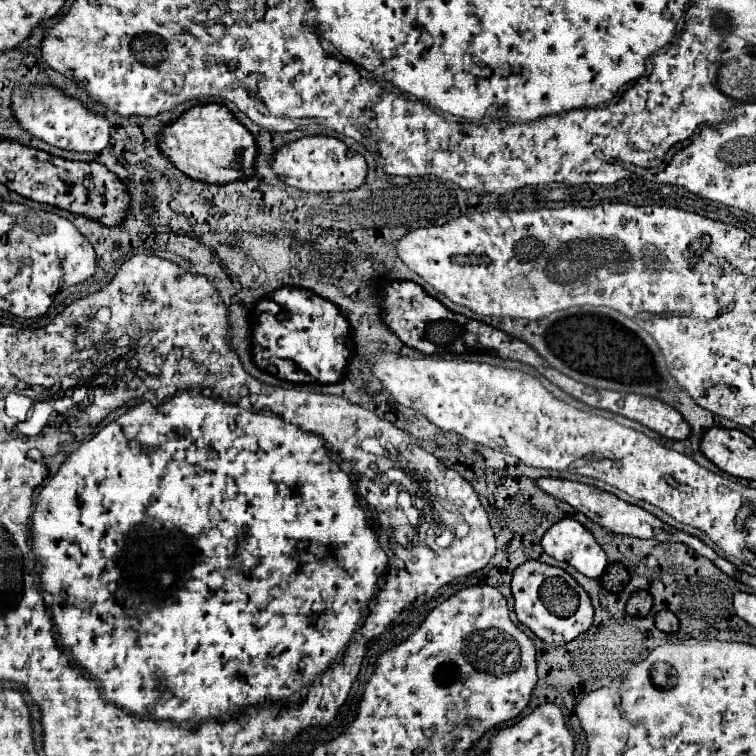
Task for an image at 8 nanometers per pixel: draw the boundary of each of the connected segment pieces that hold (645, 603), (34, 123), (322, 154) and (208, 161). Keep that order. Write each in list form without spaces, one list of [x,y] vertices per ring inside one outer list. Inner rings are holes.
[[[644,590],[634,592],[634,594],[628,598],[628,602],[626,602],[626,612],[628,612],[630,616],[636,616],[636,618],[648,616],[650,608],[652,608],[652,596],[650,596],[648,592],[644,592]]]
[[[14,88],[10,110],[20,126],[34,138],[68,152],[98,154],[108,146],[110,124],[102,114],[88,110],[78,98],[60,88]]]
[[[304,136],[294,142],[288,142],[280,146],[272,158],[270,166],[274,174],[286,182],[288,186],[300,188],[304,192],[342,192],[352,190],[356,186],[364,184],[366,178],[366,160],[348,150],[348,146],[332,136]]]
[[[224,104],[192,106],[178,120],[162,128],[158,138],[160,152],[186,176],[202,182],[224,184],[252,174],[256,142],[252,134],[234,118]]]

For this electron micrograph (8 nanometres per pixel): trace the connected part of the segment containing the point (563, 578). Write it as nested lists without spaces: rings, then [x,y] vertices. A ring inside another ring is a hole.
[[[528,560],[522,566],[518,566],[514,570],[514,578],[512,578],[512,594],[514,594],[514,612],[518,616],[518,620],[528,626],[542,642],[550,644],[550,646],[564,646],[566,642],[578,638],[580,634],[588,632],[592,622],[594,622],[594,608],[590,602],[590,596],[584,592],[584,588],[562,568],[554,568],[548,564],[542,564],[538,560]]]

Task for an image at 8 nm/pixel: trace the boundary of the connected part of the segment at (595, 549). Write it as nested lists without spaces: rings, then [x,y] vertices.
[[[564,518],[556,522],[542,536],[540,544],[548,556],[560,562],[568,562],[572,568],[588,578],[600,578],[608,564],[600,544],[574,518]]]

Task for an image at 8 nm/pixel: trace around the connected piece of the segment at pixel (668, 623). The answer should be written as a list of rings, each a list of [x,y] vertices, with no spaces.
[[[670,610],[658,612],[656,618],[654,618],[654,624],[656,624],[656,628],[662,630],[662,632],[676,632],[678,626],[680,626],[680,624],[678,624],[678,618],[676,618]]]

